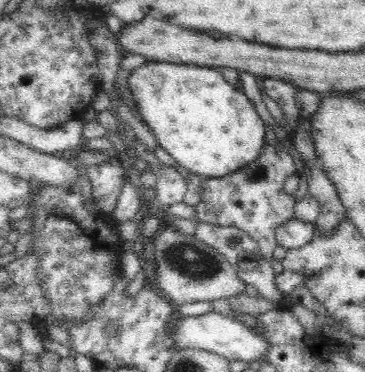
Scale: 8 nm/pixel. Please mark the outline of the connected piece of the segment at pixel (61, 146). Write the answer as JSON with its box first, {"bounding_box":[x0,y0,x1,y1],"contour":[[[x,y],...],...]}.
{"bounding_box":[19,119,86,154],"contour":[[[77,119],[58,127],[40,129],[19,120],[19,142],[45,154],[77,149],[81,146],[81,132],[85,122],[86,119]]]}

